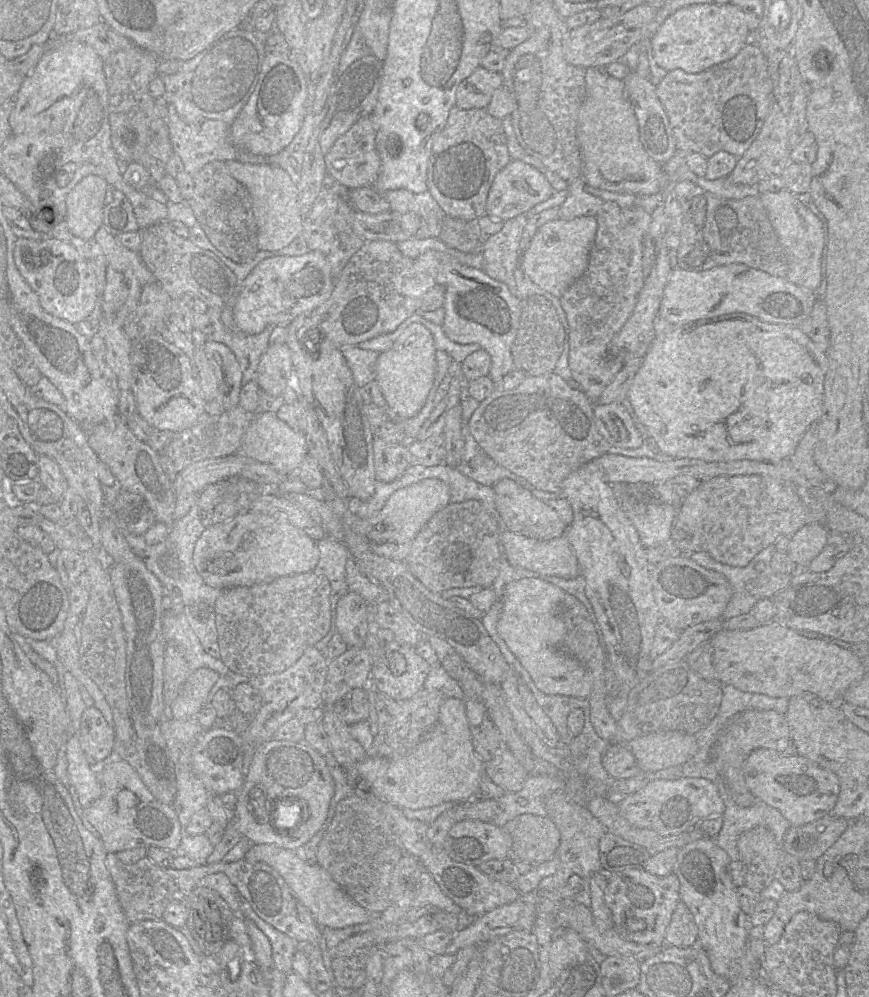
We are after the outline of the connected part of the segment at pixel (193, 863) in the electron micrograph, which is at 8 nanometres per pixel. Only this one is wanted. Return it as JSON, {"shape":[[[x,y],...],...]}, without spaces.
{"shape":[[[182,828],[182,837],[178,854],[174,854],[171,868],[188,869],[207,863],[208,857],[213,852],[214,845],[206,834],[188,835]]]}

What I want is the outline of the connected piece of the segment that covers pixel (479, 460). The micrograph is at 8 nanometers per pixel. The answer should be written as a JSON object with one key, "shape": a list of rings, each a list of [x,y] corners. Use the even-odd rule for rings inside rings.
{"shape":[[[463,423],[462,436],[465,441],[463,459],[455,466],[459,472],[486,486],[494,486],[502,479],[510,479],[530,491],[534,489],[524,478],[515,475],[489,457],[471,435],[467,424]]]}

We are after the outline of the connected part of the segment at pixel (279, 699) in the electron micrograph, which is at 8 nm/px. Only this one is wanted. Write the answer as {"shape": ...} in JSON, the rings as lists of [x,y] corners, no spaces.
{"shape":[[[315,647],[307,648],[303,655],[288,669],[274,674],[250,676],[248,683],[258,689],[262,703],[241,733],[243,738],[243,773],[247,774],[255,750],[262,743],[275,737],[278,728],[295,717],[303,708],[321,709],[329,659]]]}

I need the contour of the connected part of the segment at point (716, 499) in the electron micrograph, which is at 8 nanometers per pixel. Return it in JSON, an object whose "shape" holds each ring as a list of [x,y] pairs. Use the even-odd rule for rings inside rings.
{"shape":[[[718,476],[700,485],[685,497],[673,523],[671,540],[684,552],[705,551],[715,560],[730,566],[745,567],[764,548],[781,536],[792,537],[809,523],[825,524],[826,510],[822,504],[805,504],[781,482],[767,476]]]}

